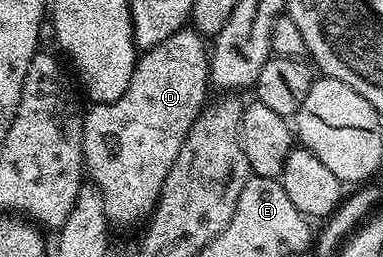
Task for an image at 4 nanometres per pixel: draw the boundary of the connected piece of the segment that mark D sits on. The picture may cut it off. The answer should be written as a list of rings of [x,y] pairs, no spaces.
[[[184,27],[177,30],[173,35],[169,35],[169,39],[161,39],[161,43],[157,43],[152,49],[146,50],[136,60],[135,70],[131,76],[129,87],[125,91],[125,95],[121,95],[121,99],[117,99],[113,103],[101,103],[100,105],[92,104],[86,110],[83,118],[83,163],[85,173],[96,187],[100,189],[101,195],[104,197],[105,215],[112,226],[117,225],[135,225],[139,220],[146,218],[148,214],[154,210],[155,205],[159,202],[161,195],[161,187],[165,183],[165,175],[169,175],[169,171],[175,165],[177,155],[181,151],[181,143],[185,143],[185,135],[189,135],[189,127],[193,127],[193,123],[197,119],[199,112],[203,110],[204,105],[209,100],[209,45],[203,34],[196,33],[194,28]]]

